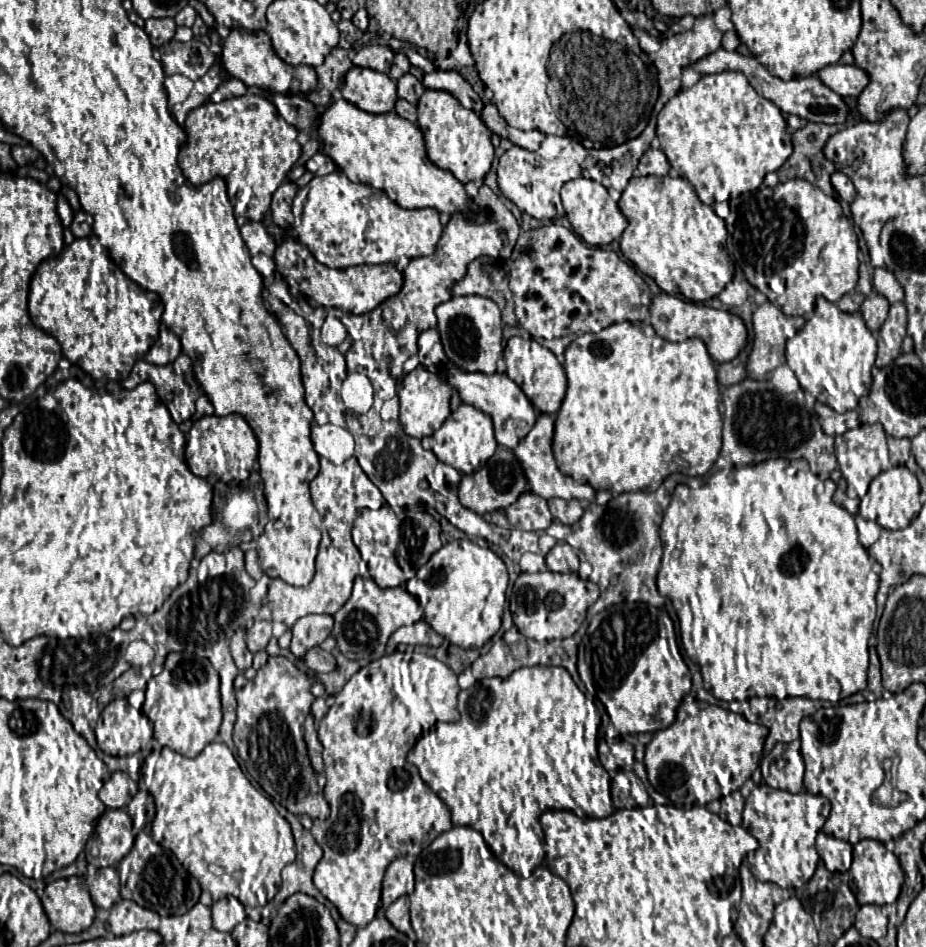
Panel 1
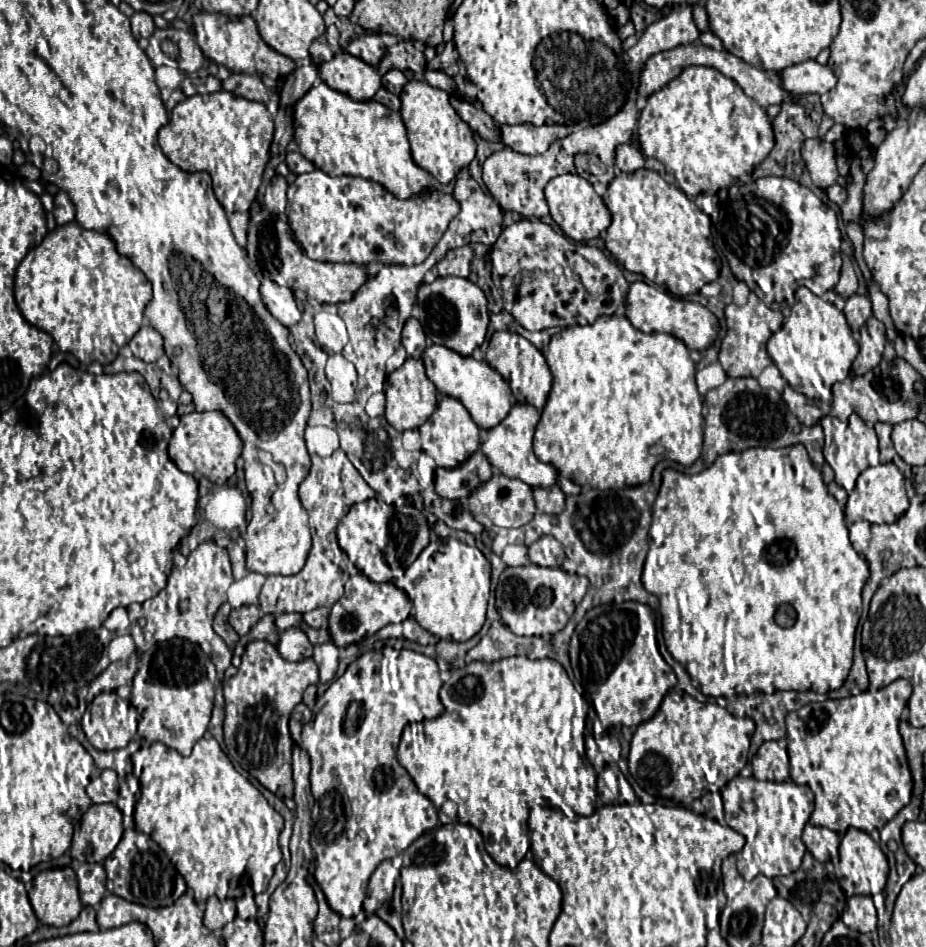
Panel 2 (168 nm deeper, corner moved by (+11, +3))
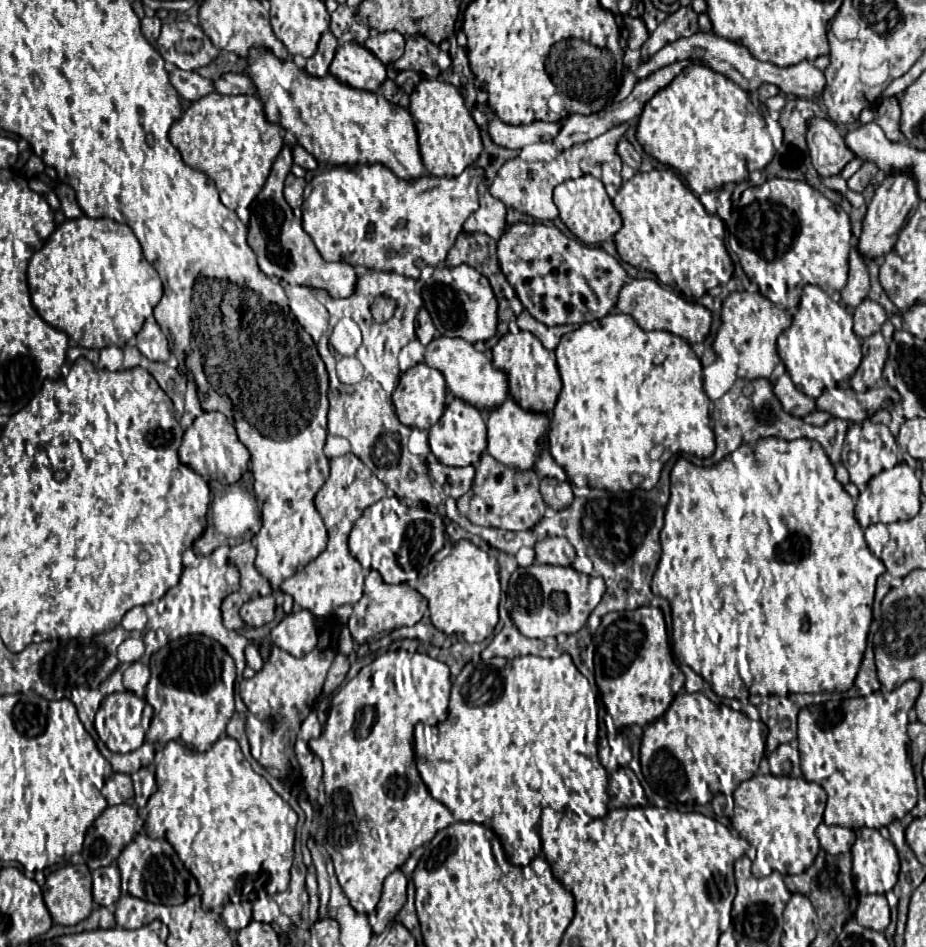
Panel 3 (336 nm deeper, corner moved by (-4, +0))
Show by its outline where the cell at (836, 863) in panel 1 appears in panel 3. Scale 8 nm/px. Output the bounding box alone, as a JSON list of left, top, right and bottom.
[817,823,855,855]

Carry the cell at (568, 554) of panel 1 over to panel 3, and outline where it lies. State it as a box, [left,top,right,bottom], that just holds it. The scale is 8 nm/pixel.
[535,537,575,565]

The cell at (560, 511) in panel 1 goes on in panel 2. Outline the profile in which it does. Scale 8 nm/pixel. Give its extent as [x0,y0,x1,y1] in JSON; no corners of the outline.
[534,486,566,514]

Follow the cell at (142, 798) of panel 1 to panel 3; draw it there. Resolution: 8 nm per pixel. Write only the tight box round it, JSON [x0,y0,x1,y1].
[131,767,157,808]

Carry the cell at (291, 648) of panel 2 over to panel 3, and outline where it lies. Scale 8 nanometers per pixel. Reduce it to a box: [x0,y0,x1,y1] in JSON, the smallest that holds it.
[269,611,317,657]

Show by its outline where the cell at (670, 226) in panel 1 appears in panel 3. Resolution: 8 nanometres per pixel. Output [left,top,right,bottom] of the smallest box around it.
[613,169,733,299]

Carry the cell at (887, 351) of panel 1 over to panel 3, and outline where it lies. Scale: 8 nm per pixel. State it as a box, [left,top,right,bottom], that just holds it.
[849,320,895,391]

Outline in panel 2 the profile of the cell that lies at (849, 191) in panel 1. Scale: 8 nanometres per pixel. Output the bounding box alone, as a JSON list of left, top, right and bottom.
[802,140,840,190]

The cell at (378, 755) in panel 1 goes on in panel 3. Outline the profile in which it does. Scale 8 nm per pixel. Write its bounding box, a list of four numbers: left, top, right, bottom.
[309,650,455,913]

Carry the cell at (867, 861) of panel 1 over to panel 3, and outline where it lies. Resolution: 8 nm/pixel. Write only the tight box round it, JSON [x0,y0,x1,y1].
[851,829,899,895]

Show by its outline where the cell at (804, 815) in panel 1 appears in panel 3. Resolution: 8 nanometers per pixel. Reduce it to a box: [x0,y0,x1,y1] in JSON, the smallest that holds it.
[733,775,827,876]

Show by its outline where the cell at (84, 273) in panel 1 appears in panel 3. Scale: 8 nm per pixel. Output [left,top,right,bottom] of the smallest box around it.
[27,215,163,349]

